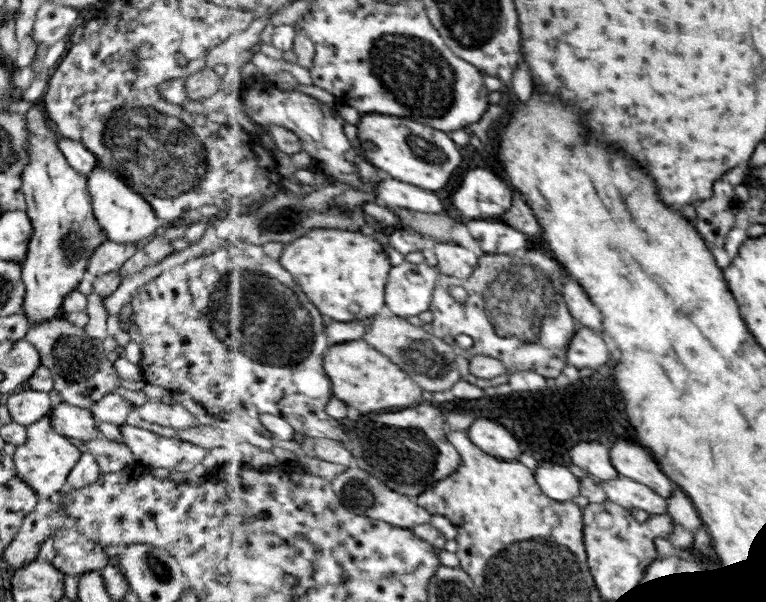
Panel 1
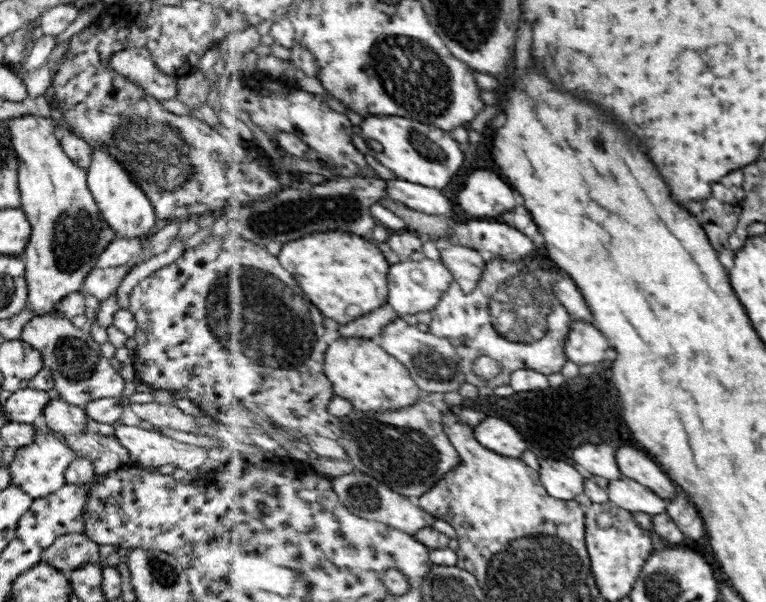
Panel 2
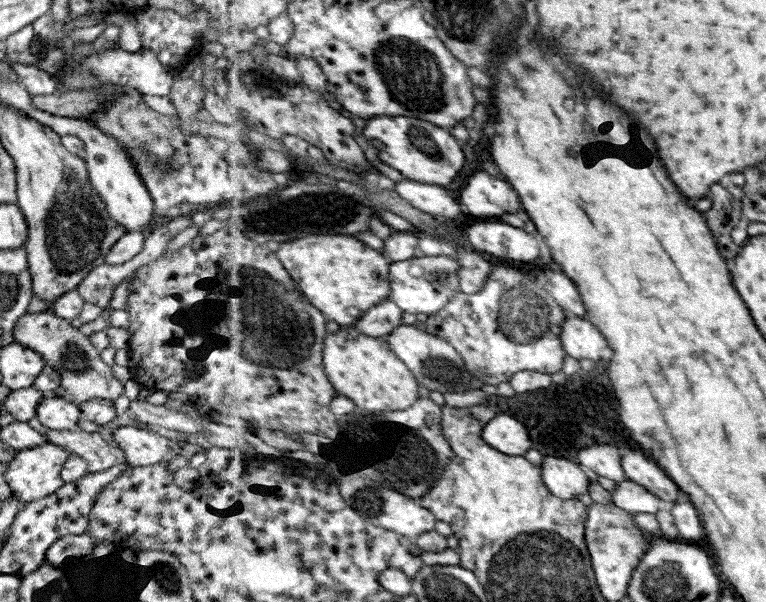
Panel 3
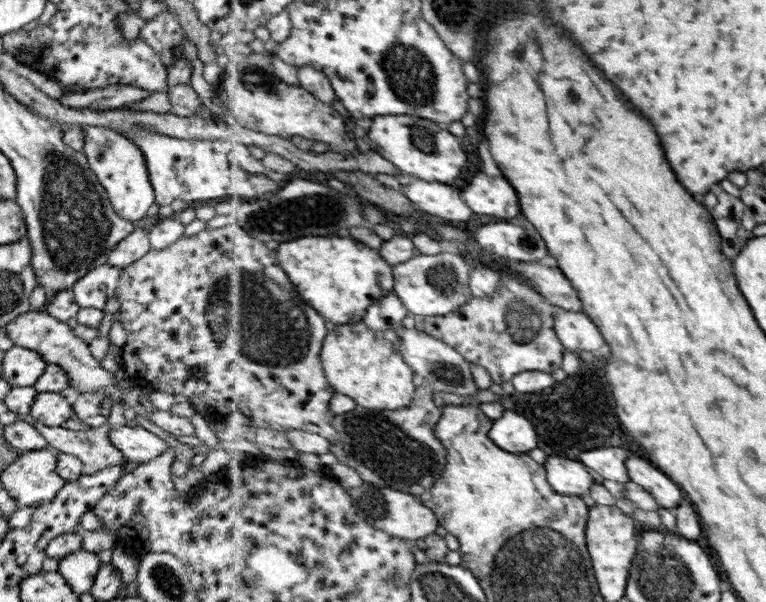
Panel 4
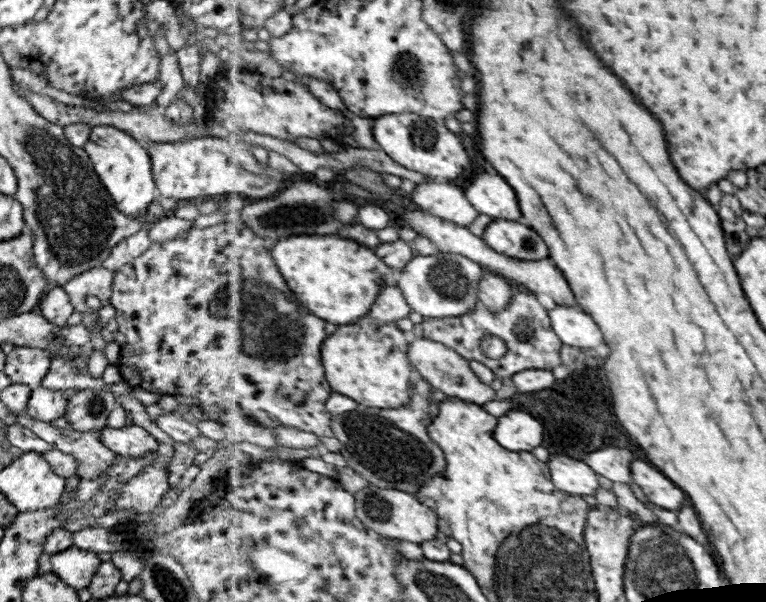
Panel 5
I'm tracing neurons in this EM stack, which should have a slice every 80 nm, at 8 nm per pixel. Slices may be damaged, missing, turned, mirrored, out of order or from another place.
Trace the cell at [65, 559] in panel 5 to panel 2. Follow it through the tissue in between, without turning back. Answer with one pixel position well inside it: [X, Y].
[85, 581]

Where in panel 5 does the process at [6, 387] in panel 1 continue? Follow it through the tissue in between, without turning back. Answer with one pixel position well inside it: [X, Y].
[26, 367]

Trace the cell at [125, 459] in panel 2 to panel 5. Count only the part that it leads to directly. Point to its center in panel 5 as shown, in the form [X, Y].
[92, 458]

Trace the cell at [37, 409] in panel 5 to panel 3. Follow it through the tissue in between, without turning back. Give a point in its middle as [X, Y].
[57, 413]

